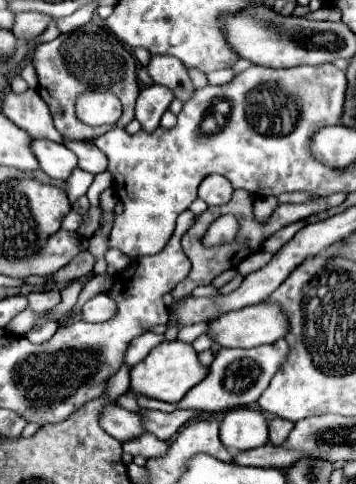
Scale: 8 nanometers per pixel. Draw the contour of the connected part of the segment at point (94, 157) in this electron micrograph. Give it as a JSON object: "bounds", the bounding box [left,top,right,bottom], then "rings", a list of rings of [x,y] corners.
{"bounds":[64,139,106,175],"rings":[[[64,139],[64,145],[76,153],[78,157],[78,169],[88,171],[92,175],[106,171],[106,159],[104,153],[92,143],[92,141],[76,141],[76,139]]]}

